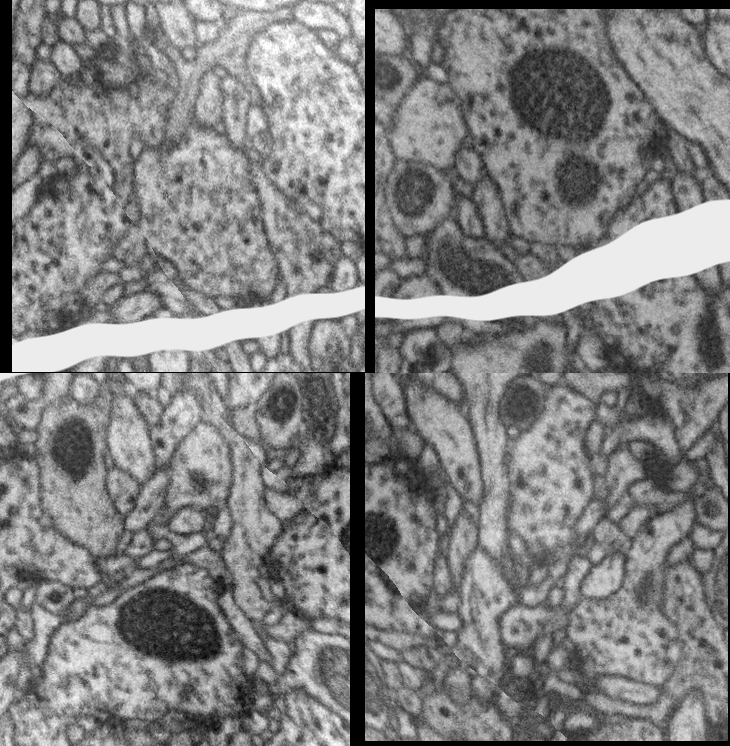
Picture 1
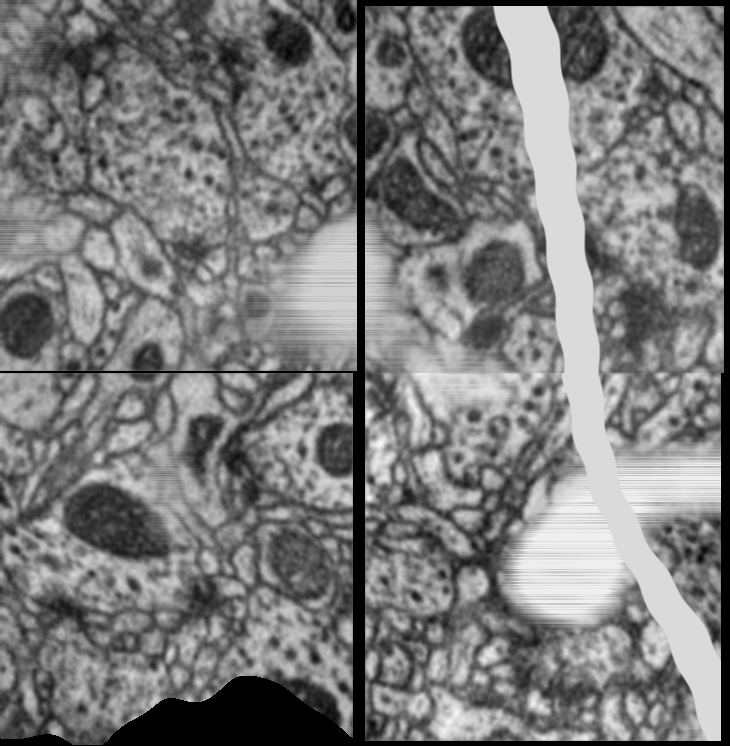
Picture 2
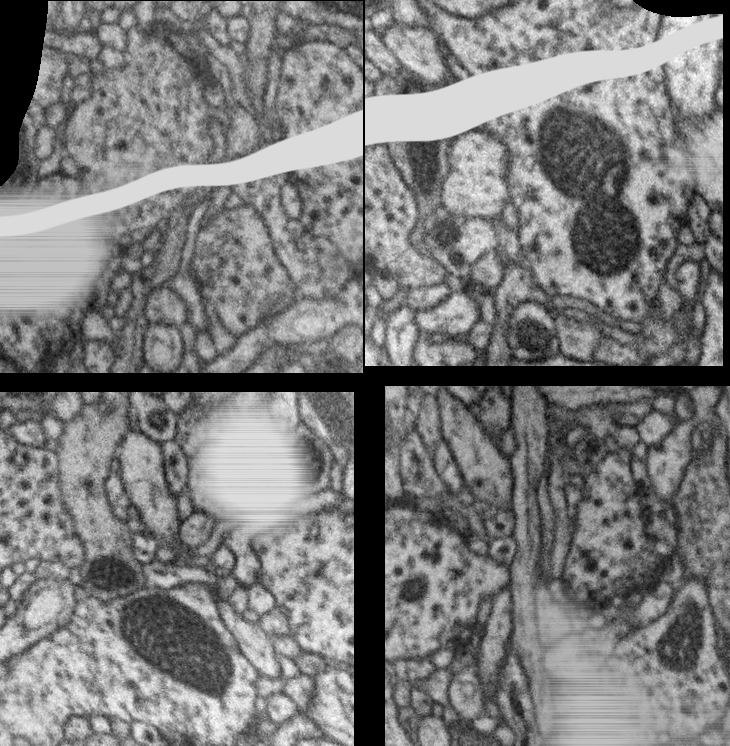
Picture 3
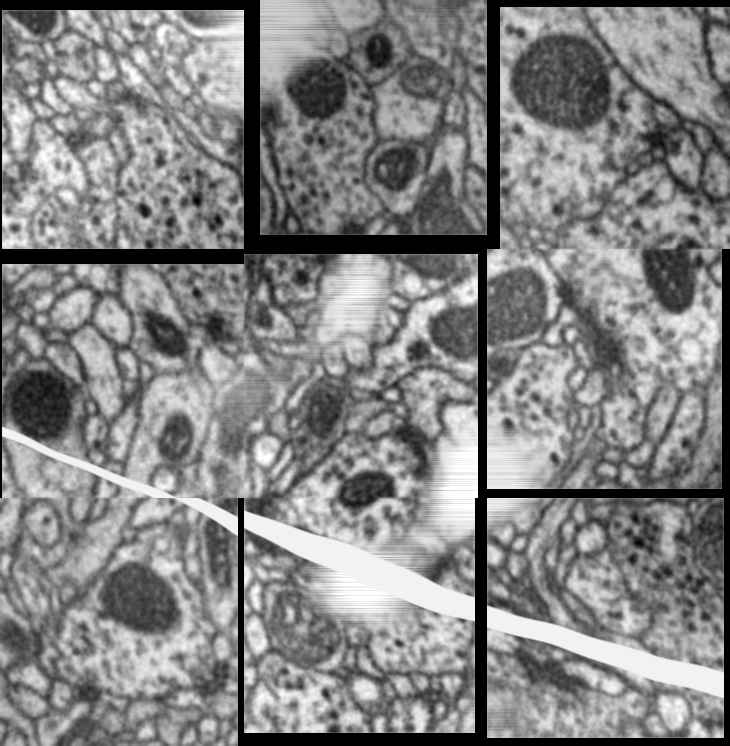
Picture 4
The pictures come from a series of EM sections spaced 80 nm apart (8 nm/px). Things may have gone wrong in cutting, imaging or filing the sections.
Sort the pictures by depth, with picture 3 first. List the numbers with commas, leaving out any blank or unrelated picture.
3, 1, 2, 4

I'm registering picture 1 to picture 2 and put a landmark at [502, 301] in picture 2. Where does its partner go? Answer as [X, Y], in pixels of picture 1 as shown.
[534, 375]

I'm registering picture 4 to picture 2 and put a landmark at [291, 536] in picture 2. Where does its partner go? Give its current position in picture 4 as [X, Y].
[298, 600]

